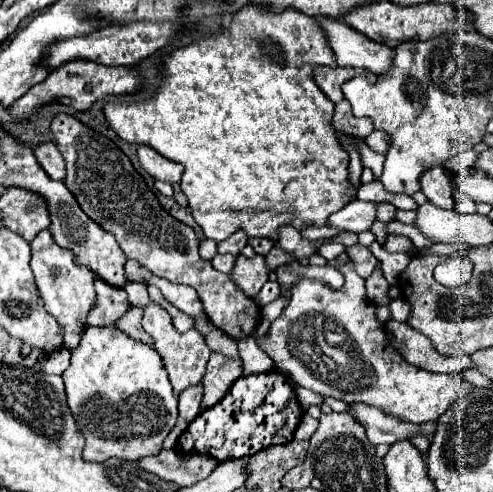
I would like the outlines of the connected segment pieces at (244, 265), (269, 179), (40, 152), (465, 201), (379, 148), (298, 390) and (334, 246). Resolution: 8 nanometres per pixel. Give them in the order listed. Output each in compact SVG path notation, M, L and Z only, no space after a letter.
M255 254L253 258L237 256L231 278L247 296L255 296L269 280L269 268L265 264L265 258L261 254Z
M249 6L249 8L239 10L227 28L219 28L215 32L205 32L195 42L191 42L191 46L183 46L183 48L177 48L171 54L167 54L161 64L161 70L165 72L163 84L151 100L135 102L135 104L107 102L105 116L111 124L111 128L115 128L119 138L123 138L127 142L135 142L135 144L147 144L147 146L155 148L157 152L161 152L165 158L185 166L185 172L183 172L183 178L179 184L181 184L183 194L187 196L195 222L201 226L201 230L205 232L207 238L211 238L215 242L223 242L235 230L245 230L247 236L263 236L263 238L269 238L275 242L275 240L279 240L281 226L295 226L295 228L327 226L329 216L333 212L341 210L343 206L347 206L357 194L357 186L349 184L349 154L337 142L335 128L331 124L333 102L327 100L327 96L323 96L323 92L319 90L319 86L313 80L313 68L317 68L317 66L335 68L335 64L337 64L335 54L333 54L331 46L327 44L325 34L321 32L321 28L317 26L317 22L311 16L303 16L301 12L273 14L273 12L267 12L267 8Z
M43 144L35 148L35 158L51 180L65 180L65 160L55 144Z
M457 192L455 202L457 202L457 206L455 206L457 212L463 212L463 214L475 214L475 212L477 212L475 202L473 202L469 196L465 196L463 192Z
M371 132L367 138L365 138L365 144L377 152L377 154L385 154L387 150L387 136L383 136L381 132Z
M291 382L291 386L293 386L293 390L295 390L295 393L297 394L297 400L298 402L301 402L303 408L309 408L311 404L321 406L321 404L325 402L325 396L321 396L321 394L315 394L315 392L311 392L311 390L299 387L294 382Z
M339 243L324 244L319 249L319 254L326 260L332 261L336 259L340 254L346 252L347 247Z

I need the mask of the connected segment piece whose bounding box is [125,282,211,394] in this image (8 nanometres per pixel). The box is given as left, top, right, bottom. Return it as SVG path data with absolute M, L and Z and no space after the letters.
M129 282L125 292L129 294L129 300L131 304L139 306L143 310L143 318L141 318L141 326L143 330L153 336L155 340L155 346L157 346L157 352L159 356L163 358L163 366L169 374L169 382L173 386L173 392L175 394L181 394L183 388L191 386L191 384L197 384L201 378L203 378L203 372L205 372L205 366L207 366L207 360L211 356L211 348L207 346L205 342L205 336L199 332L199 330L189 330L185 334L179 334L173 324L171 324L171 316L155 302L151 302L149 294L147 294L147 286L145 284L139 284L139 282Z

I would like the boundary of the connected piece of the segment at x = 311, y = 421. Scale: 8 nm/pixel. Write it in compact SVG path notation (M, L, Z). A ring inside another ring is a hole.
M305 414L299 428L295 430L295 440L309 440L315 434L317 426L319 426L319 422L315 418L311 418L309 414Z

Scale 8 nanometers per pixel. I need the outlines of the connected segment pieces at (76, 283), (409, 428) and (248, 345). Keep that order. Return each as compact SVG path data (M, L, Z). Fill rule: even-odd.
M41 232L29 246L31 246L31 270L35 274L35 284L45 300L45 310L53 314L61 326L61 336L63 336L61 346L73 352L81 342L81 334L89 326L87 314L97 302L93 288L95 276L91 276L87 268L79 268L73 262L71 252L67 252L67 248L59 248L49 232Z
M353 404L349 410L351 416L355 416L365 428L371 444L395 444L399 440L411 440L417 434L423 434L427 438L433 438L437 422L425 422L425 424L413 424L407 420L401 420L399 416L389 416L379 408L371 408L365 404Z
M255 336L239 340L239 356L243 360L243 374L259 374L273 368L273 360L257 346Z

